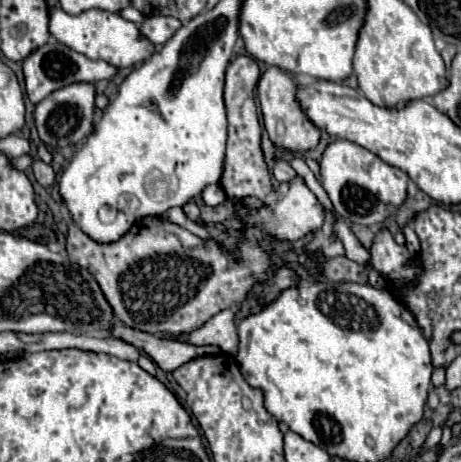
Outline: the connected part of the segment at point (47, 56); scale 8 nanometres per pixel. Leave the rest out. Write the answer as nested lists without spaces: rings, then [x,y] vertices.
[[[50,37],[50,41],[42,47],[38,47],[38,51],[32,51],[26,61],[24,61],[24,77],[26,77],[26,93],[28,99],[32,103],[42,101],[46,95],[50,95],[52,91],[66,87],[70,83],[94,83],[100,79],[112,79],[118,73],[118,67],[106,63],[106,61],[92,61],[86,59],[86,55],[78,55],[74,49],[58,43],[54,37]]]

